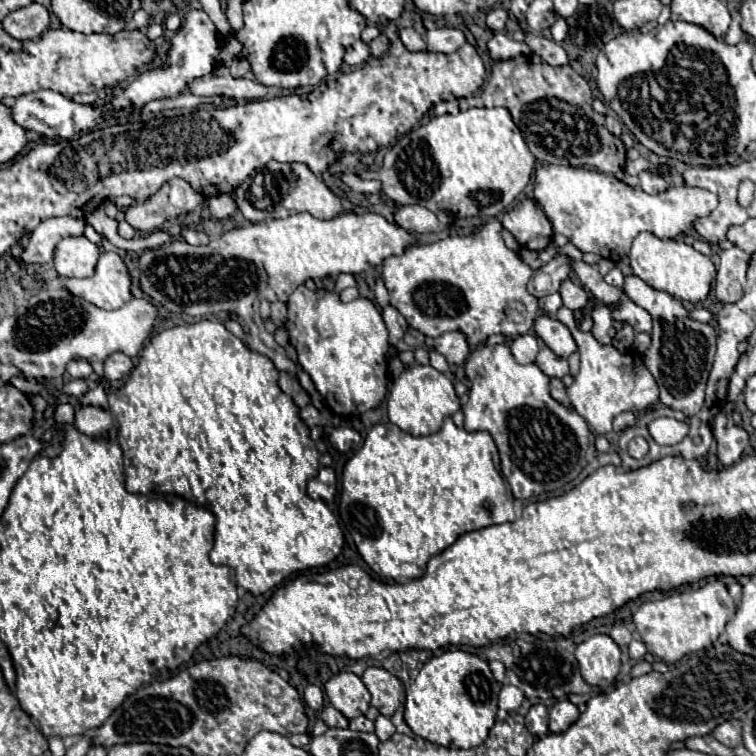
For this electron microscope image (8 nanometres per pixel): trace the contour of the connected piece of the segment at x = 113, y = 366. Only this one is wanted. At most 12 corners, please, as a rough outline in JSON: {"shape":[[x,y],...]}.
{"shape":[[124,352],[104,360],[104,378],[122,380],[132,370],[132,360]]}

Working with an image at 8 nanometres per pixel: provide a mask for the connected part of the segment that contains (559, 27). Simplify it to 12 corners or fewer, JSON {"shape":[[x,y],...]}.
{"shape":[[558,16],[556,24],[550,28],[552,38],[562,42],[566,38],[568,26],[562,16]]}

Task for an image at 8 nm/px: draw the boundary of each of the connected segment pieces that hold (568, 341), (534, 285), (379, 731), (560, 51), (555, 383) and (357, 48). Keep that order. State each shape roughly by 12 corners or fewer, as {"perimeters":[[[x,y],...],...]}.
{"perimeters":[[[542,314],[534,332],[544,344],[570,356],[578,350],[570,330],[556,318]],[[570,256],[538,268],[528,292],[536,298],[558,292],[570,274]],[[378,716],[376,736],[382,742],[396,732],[394,724],[386,716]],[[526,34],[530,50],[550,66],[566,66],[568,54],[554,40]],[[560,378],[550,380],[550,394],[564,406],[566,400],[566,386]],[[362,40],[346,50],[348,66],[362,64],[370,56],[368,44]]]}

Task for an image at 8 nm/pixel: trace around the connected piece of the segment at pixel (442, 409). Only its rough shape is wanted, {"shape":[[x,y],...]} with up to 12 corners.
{"shape":[[412,364],[386,410],[412,436],[438,432],[460,410],[448,376]]}

